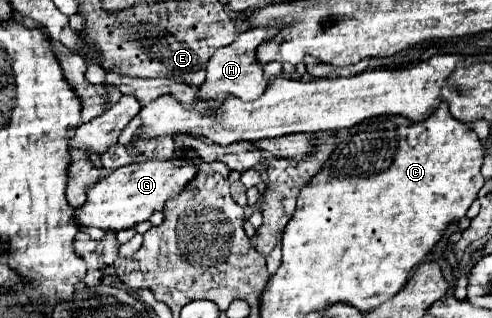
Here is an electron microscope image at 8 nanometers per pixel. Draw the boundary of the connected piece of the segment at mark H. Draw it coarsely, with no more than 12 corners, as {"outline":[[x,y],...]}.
{"outline":[[281,23],[253,27],[207,65],[199,99],[243,101],[265,93],[257,47]]}

